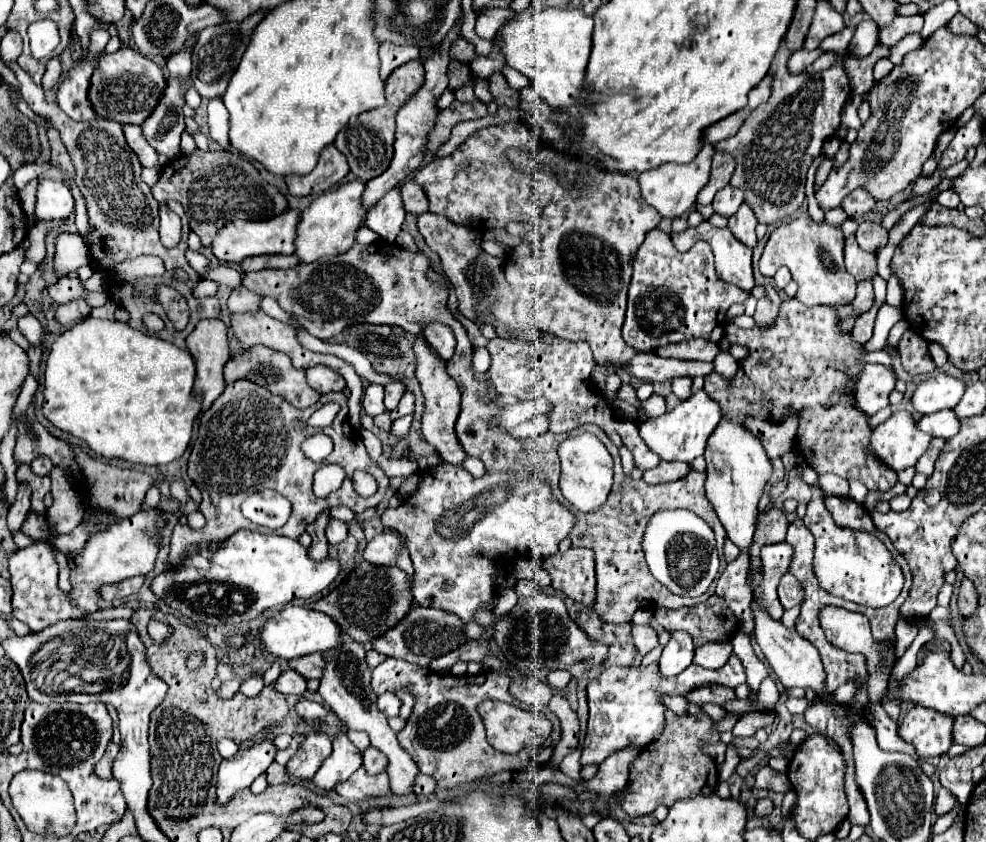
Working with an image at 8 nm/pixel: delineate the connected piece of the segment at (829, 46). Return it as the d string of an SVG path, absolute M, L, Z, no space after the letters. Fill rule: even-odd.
M847 26L845 30L841 30L841 32L837 32L837 34L831 34L831 36L827 36L827 38L821 42L819 50L823 50L823 52L827 52L827 50L835 50L835 52L843 52L843 50L847 50L849 40L851 40L851 36L853 36L853 32L855 32L855 28Z

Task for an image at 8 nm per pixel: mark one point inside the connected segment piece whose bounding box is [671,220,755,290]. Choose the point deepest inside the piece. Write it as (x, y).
(733, 259)

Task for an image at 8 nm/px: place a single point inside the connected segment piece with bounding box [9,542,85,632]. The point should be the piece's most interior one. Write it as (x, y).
(38, 601)

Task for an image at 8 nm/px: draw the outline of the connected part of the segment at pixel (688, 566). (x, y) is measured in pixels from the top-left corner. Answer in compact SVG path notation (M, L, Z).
M685 509L658 511L645 530L643 550L651 574L679 596L705 594L719 570L713 530L705 520Z

